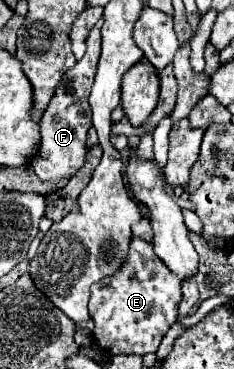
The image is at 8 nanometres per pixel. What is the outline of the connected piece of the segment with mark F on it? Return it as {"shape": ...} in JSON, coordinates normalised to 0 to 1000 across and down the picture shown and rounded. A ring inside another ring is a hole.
{"shape":[[[423,54],[372,108],[363,108],[363,152],[329,163],[312,184],[269,201],[201,298],[184,304],[175,320],[175,401],[132,434],[141,466],[184,488],[295,488],[355,444],[363,444],[363,379],[372,379],[372,352],[389,347],[389,287],[380,287],[380,249],[406,217],[406,190],[423,168],[423,136],[432,136],[432,70],[440,54]]]}

